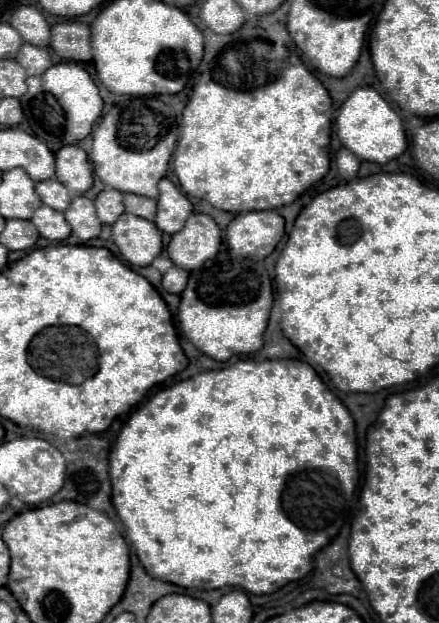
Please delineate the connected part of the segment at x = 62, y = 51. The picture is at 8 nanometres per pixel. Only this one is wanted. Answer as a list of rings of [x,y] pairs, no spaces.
[[[60,21],[52,25],[52,49],[66,61],[90,61],[90,27],[80,21]]]

